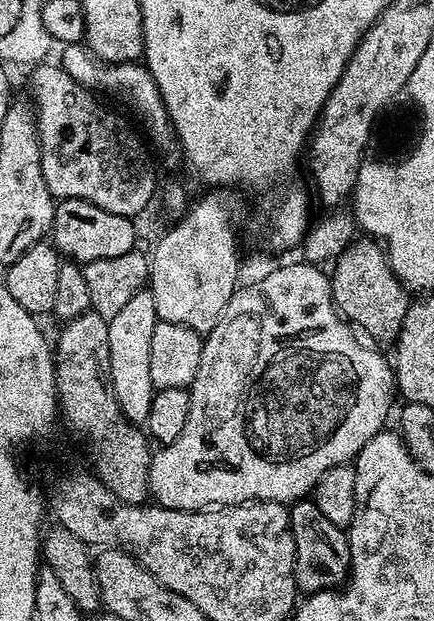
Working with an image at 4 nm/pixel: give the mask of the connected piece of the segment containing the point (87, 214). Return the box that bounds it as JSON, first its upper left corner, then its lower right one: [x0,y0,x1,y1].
[52,199,135,265]

